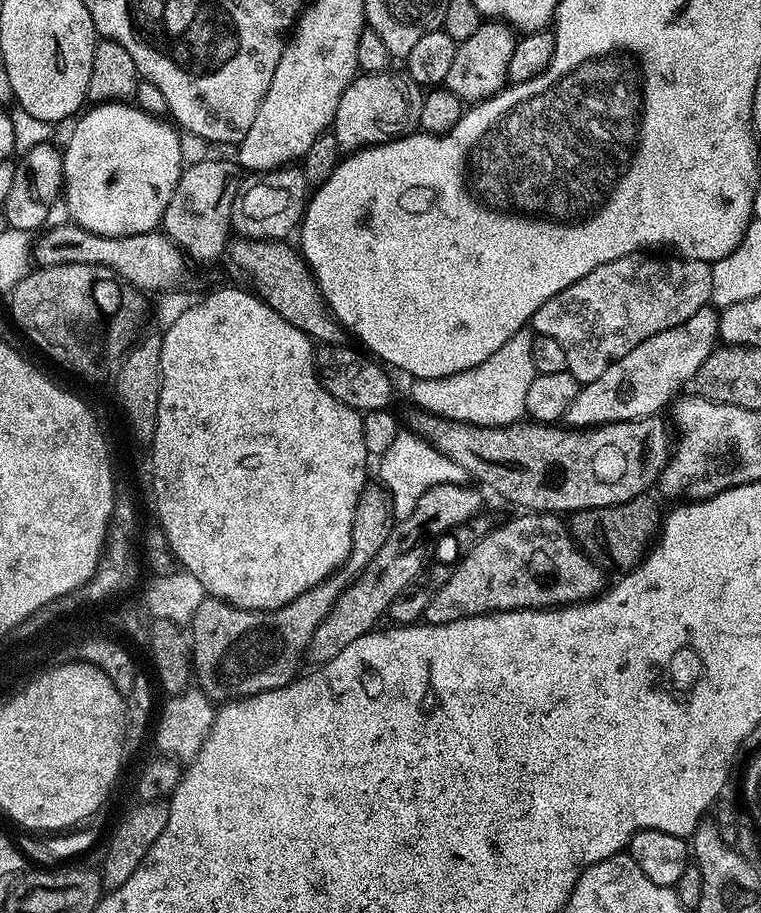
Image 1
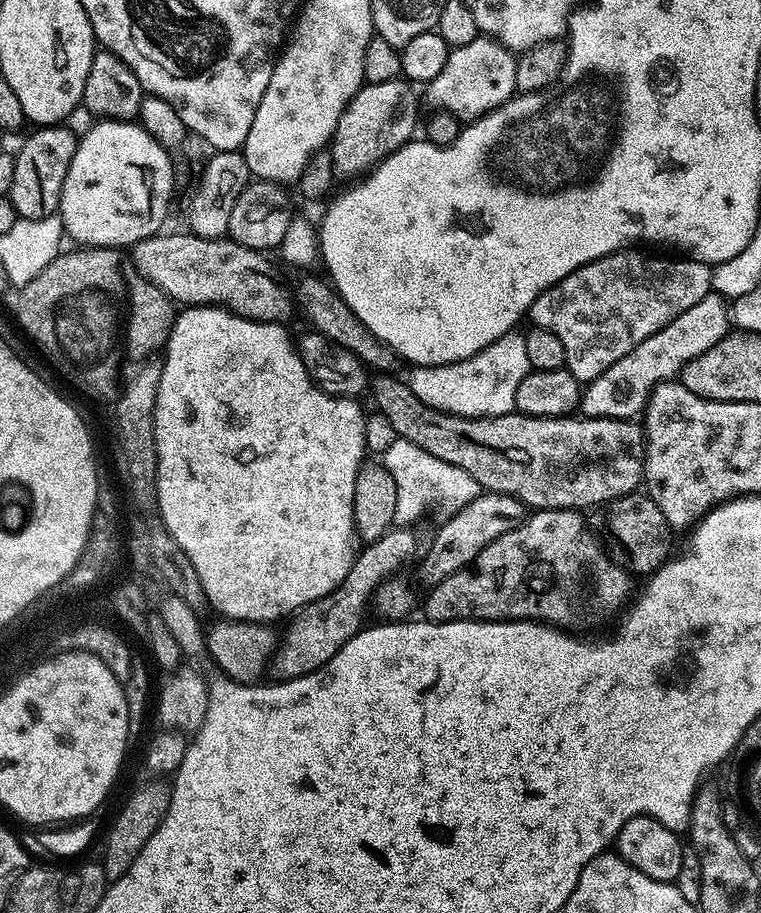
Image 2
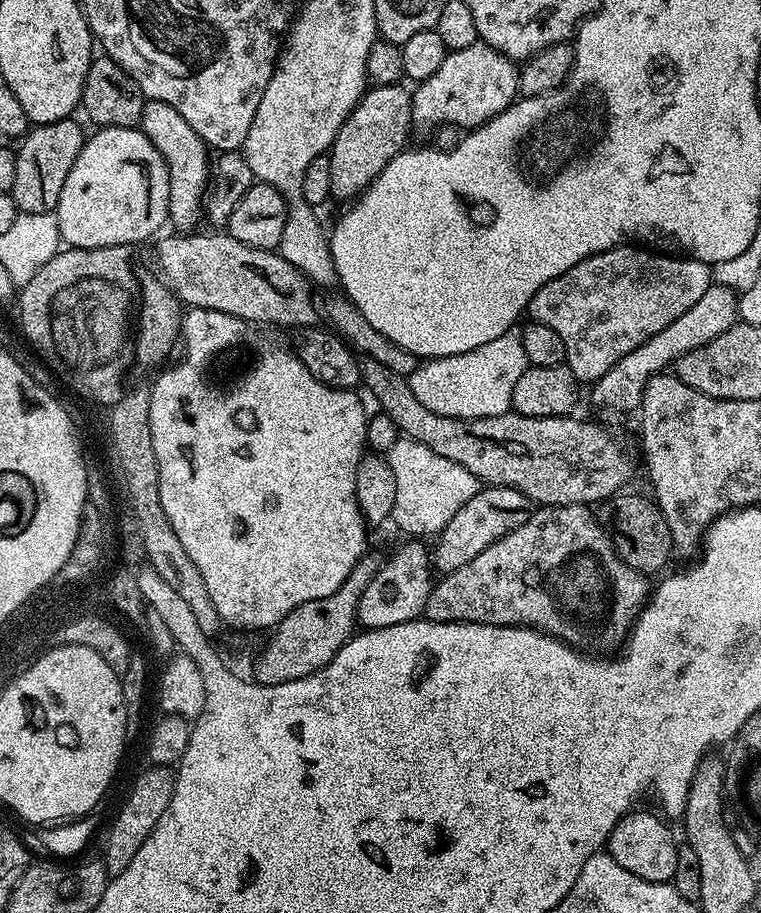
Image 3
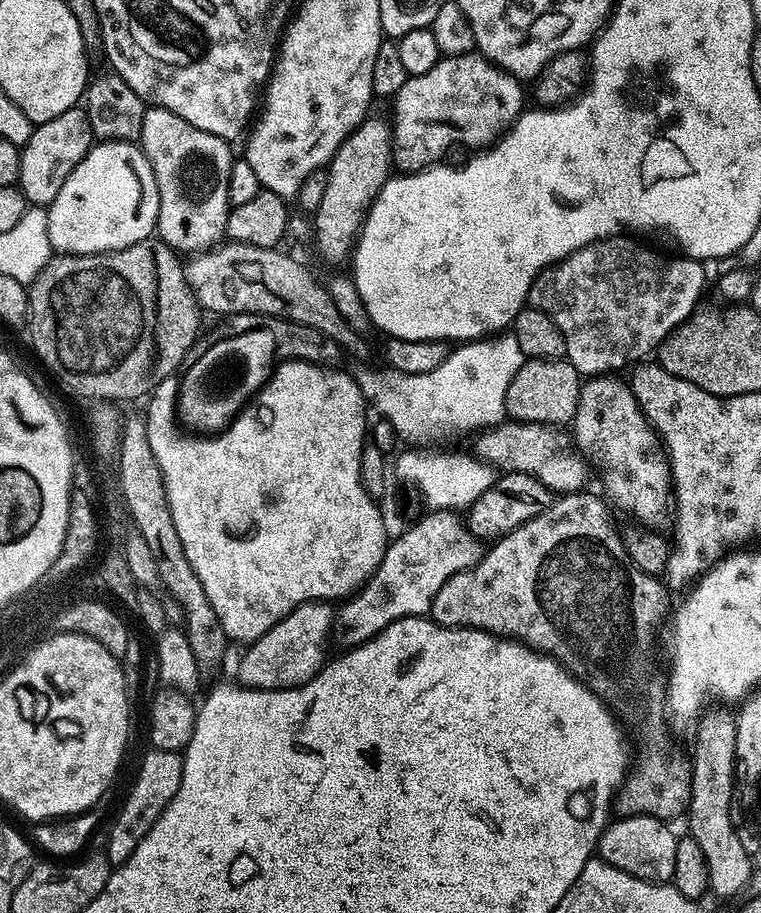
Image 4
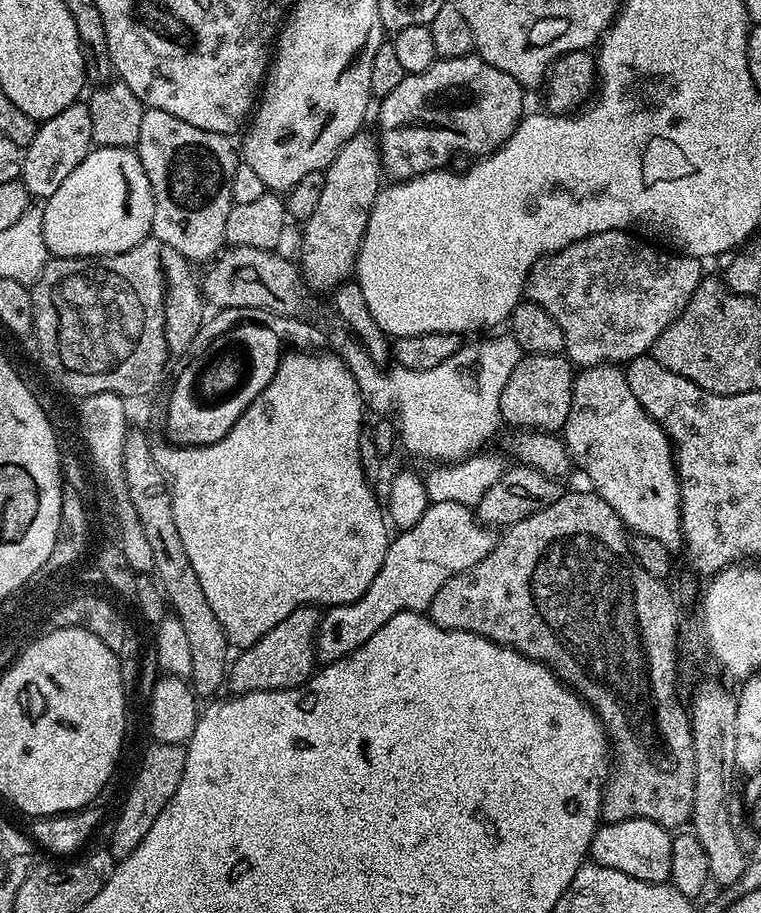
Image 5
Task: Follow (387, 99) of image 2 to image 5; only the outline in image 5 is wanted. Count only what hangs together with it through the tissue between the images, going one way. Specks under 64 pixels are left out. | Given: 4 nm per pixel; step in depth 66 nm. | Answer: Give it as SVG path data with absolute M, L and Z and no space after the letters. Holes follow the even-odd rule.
M368 130L356 132L338 150L336 157L323 169L324 185L318 206L310 218L303 221L304 253L298 267L305 284L313 293L331 293L345 283L356 271L356 257L376 200L382 191L380 149L375 135Z

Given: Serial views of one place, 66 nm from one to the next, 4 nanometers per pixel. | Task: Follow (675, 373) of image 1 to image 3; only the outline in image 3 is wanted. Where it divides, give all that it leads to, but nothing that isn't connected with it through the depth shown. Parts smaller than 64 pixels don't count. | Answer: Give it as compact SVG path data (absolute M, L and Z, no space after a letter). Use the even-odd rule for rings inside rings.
M713 282L706 290L706 294L702 294L702 298L698 298L698 302L694 302L694 306L686 310L686 314L682 314L682 318L674 318L674 322L670 322L666 330L642 342L642 346L626 354L626 358L619 360L601 380L595 381L591 385L593 402L600 408L613 408L616 412L628 412L631 408L632 411L639 409L644 397L644 387L648 385L652 376L659 376L665 370L671 369L676 359L685 356L690 350L698 350L698 346L706 346L706 342L730 330L730 326L737 323L737 320L737 289Z

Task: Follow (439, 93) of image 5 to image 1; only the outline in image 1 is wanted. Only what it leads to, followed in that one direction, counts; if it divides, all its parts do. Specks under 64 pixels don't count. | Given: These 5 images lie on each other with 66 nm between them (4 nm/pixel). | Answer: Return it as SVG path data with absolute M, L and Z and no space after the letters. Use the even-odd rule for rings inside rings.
M482 22L470 38L459 41L444 84L465 102L488 100L496 93L503 92L508 84L510 54L514 54L517 39L517 33L503 22Z

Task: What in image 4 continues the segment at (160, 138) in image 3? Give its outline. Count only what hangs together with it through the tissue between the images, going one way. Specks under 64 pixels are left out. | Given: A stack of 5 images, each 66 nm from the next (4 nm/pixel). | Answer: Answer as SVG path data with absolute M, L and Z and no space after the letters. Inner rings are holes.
M145 107L142 118L142 130L138 141L144 149L148 161L154 170L158 182L158 218L156 232L159 239L167 242L179 253L194 254L199 250L211 247L225 235L228 226L230 201L228 199L228 178L232 173L234 155L229 141L218 138L214 134L206 134L206 130L198 130L198 126L190 126L178 114L165 108Z

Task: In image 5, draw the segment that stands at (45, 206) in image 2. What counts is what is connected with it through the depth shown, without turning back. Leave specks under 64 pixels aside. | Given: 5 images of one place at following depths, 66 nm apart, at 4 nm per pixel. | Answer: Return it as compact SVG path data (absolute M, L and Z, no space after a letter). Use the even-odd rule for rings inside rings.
M77 102L66 106L62 114L54 114L54 118L43 121L36 129L34 142L30 142L24 149L22 179L29 197L52 196L54 190L62 186L63 180L78 167L78 162L82 162L82 158L86 158L93 147L90 110L87 103Z

